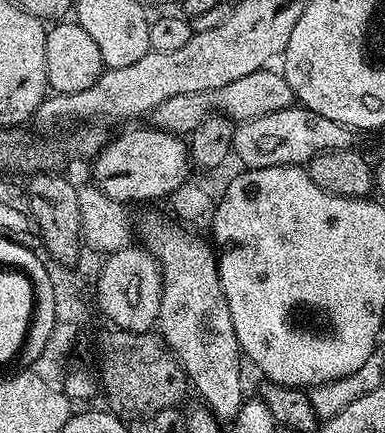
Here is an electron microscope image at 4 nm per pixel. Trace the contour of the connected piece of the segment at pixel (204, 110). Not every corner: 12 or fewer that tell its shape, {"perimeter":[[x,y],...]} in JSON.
{"perimeter":[[266,66],[195,94],[175,94],[152,127],[184,137],[211,115],[234,122],[290,108],[287,78]]}

